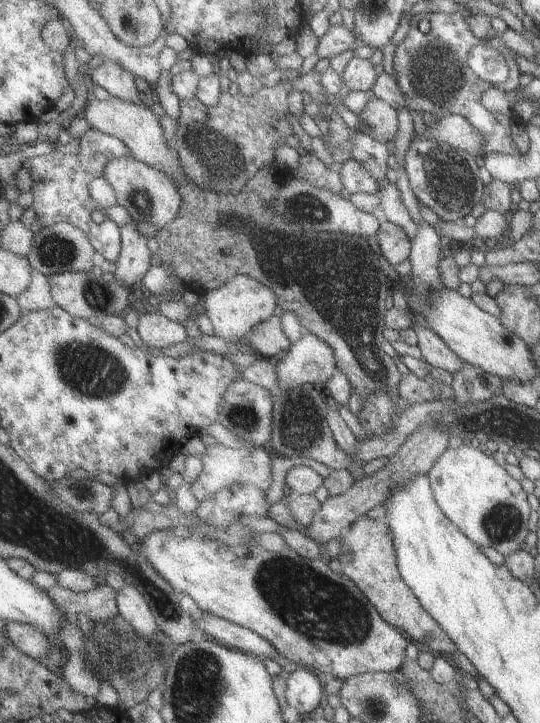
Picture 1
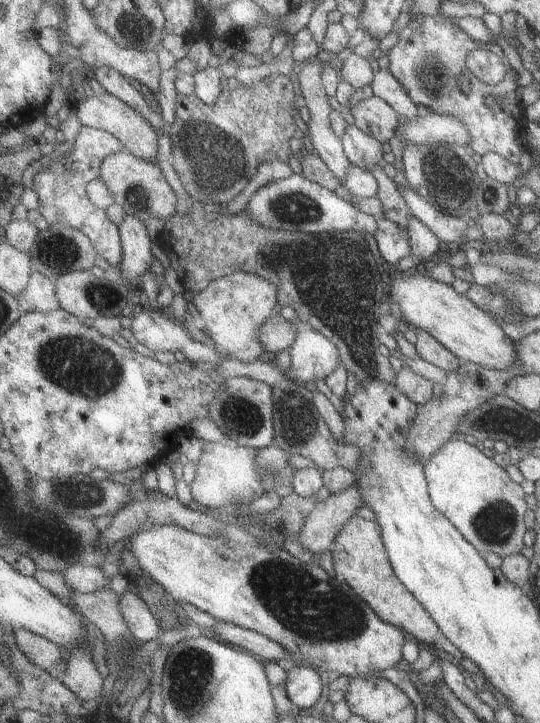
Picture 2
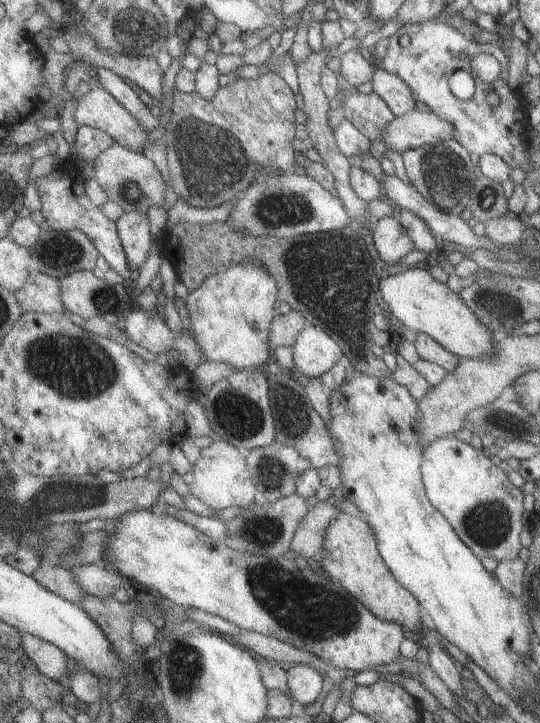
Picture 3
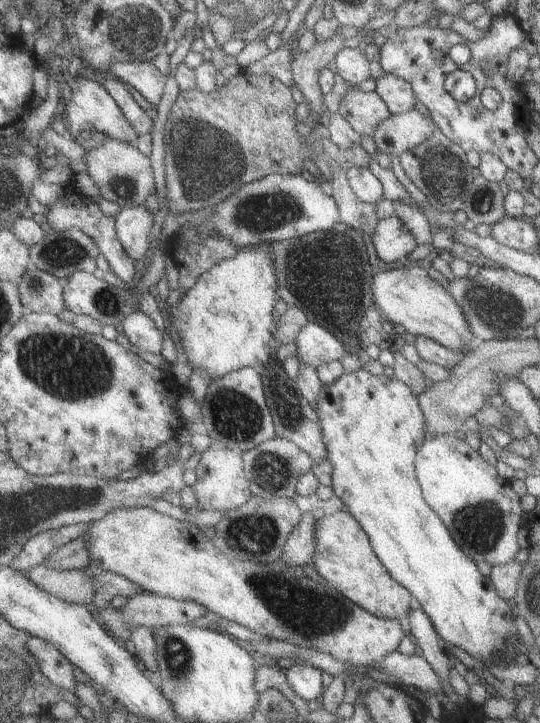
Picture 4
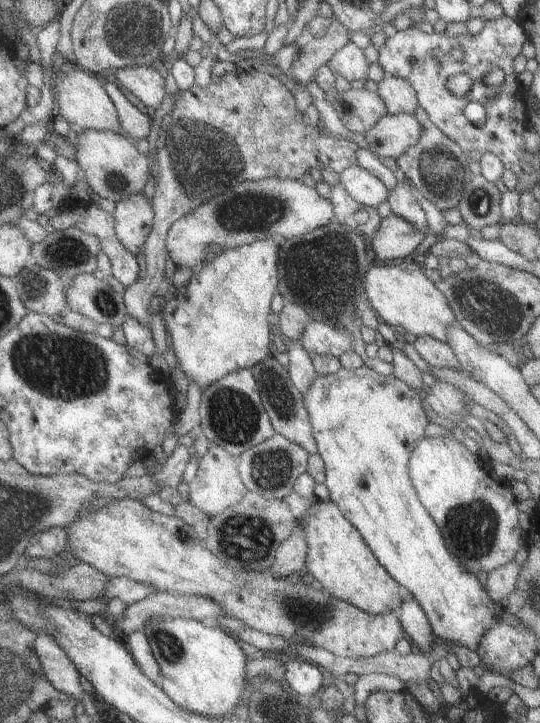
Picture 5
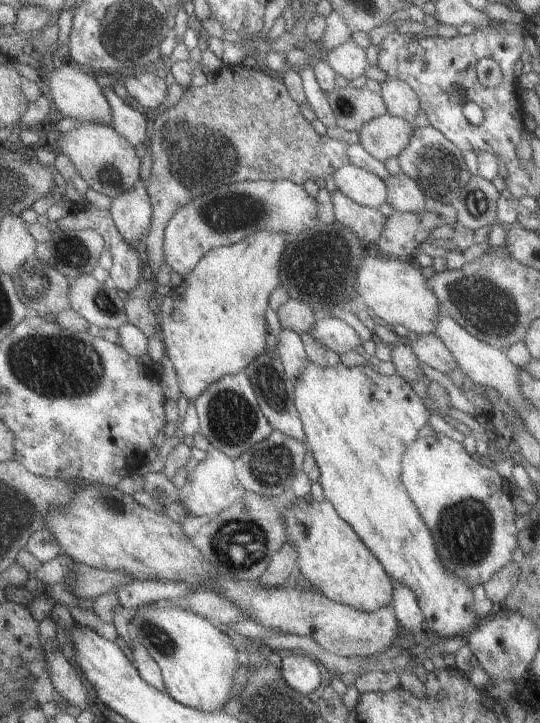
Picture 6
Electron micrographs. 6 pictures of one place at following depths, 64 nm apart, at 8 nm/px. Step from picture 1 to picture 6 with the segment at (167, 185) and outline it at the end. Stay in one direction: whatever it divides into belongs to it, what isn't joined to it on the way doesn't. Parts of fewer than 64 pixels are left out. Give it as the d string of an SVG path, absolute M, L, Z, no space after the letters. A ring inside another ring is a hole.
M80 124L68 132L60 132L56 149L53 146L51 149L67 156L89 188L108 197L117 198L125 194L141 180L139 172L142 158L135 154L135 146L110 125Z

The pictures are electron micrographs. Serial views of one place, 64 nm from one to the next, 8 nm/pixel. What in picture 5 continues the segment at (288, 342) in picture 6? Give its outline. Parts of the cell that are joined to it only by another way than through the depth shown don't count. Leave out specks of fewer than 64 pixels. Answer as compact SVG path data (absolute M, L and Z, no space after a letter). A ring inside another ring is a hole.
M290 340L289 348L280 349L286 352L289 359L289 376L295 383L295 386L301 392L307 392L307 388L313 384L315 376L317 376L317 369L315 368L312 358L309 356L306 348L303 348L303 344L297 340Z

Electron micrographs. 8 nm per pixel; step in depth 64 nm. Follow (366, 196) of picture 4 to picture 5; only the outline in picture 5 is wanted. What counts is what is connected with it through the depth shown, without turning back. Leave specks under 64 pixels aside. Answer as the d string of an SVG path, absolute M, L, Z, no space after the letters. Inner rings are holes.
M355 165L338 173L338 182L361 204L378 207L390 197L387 185L374 173Z

